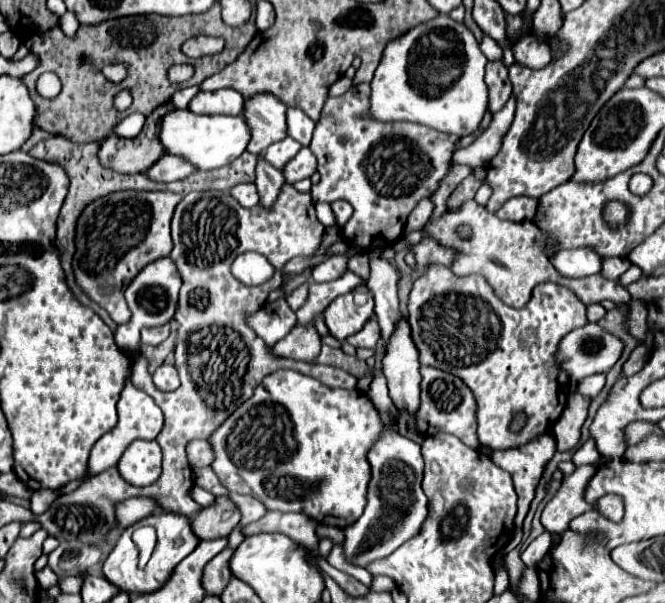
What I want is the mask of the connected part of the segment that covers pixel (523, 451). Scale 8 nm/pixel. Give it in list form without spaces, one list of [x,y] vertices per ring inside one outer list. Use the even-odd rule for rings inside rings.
[[[543,433],[529,443],[505,451],[491,451],[491,461],[499,465],[501,469],[509,471],[513,475],[513,485],[519,495],[519,509],[515,517],[515,525],[521,527],[529,505],[535,495],[535,487],[543,475],[545,463],[553,457],[555,453],[555,437],[553,433]]]

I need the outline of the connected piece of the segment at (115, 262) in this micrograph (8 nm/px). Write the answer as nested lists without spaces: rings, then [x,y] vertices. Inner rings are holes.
[[[119,191],[111,193],[107,197],[101,197],[99,201],[93,201],[85,211],[83,217],[79,219],[79,231],[77,231],[77,251],[73,257],[73,271],[77,277],[77,283],[83,287],[83,291],[99,303],[115,323],[127,323],[131,313],[125,303],[125,289],[129,281],[149,263],[153,263],[159,257],[167,257],[173,249],[171,241],[171,217],[181,201],[181,195],[171,193],[171,191]]]

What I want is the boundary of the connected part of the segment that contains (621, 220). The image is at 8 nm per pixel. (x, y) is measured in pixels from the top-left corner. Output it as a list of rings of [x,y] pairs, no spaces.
[[[607,201],[605,207],[603,207],[603,219],[613,229],[617,229],[617,227],[627,223],[627,211],[629,211],[629,207],[625,203],[621,203],[621,201]]]

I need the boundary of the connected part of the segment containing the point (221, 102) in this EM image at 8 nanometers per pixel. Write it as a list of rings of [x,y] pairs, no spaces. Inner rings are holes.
[[[219,89],[213,93],[199,91],[189,103],[189,111],[203,115],[239,115],[243,111],[243,95],[235,89]]]

